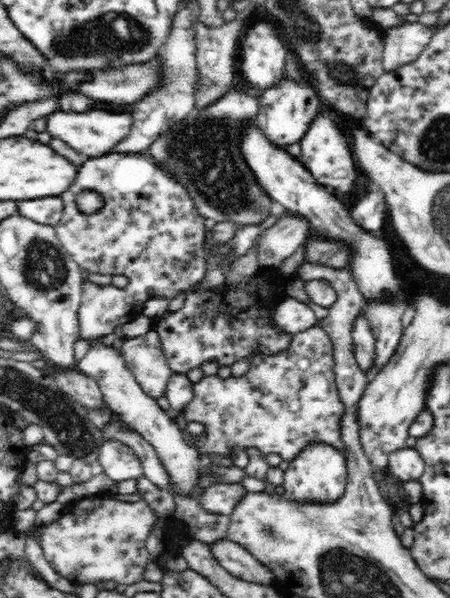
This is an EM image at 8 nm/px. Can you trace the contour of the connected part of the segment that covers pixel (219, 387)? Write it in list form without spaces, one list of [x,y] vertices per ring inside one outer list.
[[[321,323],[304,331],[295,333],[290,341],[288,351],[280,351],[276,355],[258,355],[250,363],[250,369],[242,377],[221,379],[217,375],[206,377],[193,385],[193,398],[182,410],[184,419],[197,421],[205,425],[202,435],[194,435],[194,445],[200,454],[219,454],[231,459],[235,447],[254,446],[264,455],[278,453],[284,461],[292,461],[306,447],[306,443],[330,443],[342,451],[345,457],[344,442],[339,435],[339,421],[343,411],[341,399],[335,381],[335,360],[333,345]]]

